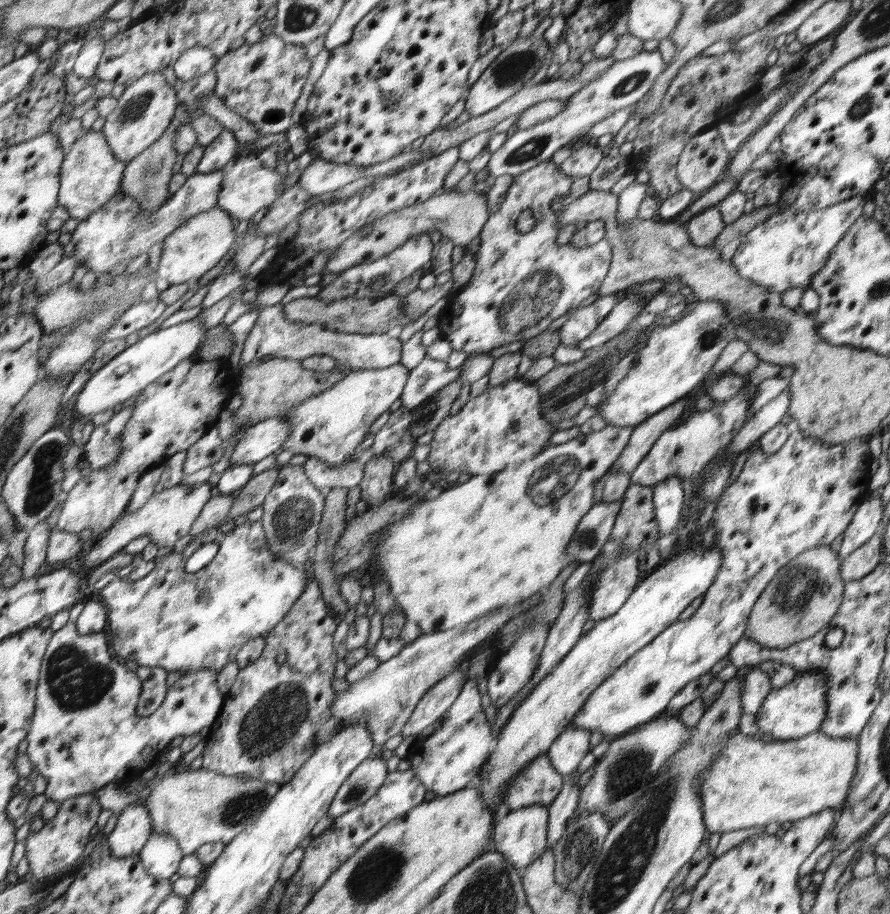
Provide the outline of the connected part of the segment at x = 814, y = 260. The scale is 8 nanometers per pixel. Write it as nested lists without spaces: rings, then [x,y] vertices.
[[[858,195],[822,210],[775,213],[745,234],[731,263],[742,278],[779,293],[794,287],[810,287],[841,238],[862,215],[866,199]]]

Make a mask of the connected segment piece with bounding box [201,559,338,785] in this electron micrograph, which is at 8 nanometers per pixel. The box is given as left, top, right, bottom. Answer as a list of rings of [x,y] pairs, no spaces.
[[[311,559],[302,569],[309,576],[305,592],[295,602],[289,614],[264,637],[262,654],[250,666],[240,670],[225,696],[226,706],[221,714],[223,717],[205,741],[201,766],[204,770],[285,785],[300,772],[301,766],[317,750],[318,744],[313,741],[314,734],[332,718],[329,708],[336,692],[331,687],[338,662],[336,654],[332,652],[332,632],[336,630],[336,622],[326,608],[327,603],[321,594],[321,587],[313,578]]]

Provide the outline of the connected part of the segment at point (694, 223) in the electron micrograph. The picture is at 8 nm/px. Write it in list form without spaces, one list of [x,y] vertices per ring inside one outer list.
[[[714,205],[691,217],[684,226],[692,243],[701,247],[710,247],[724,230],[725,224],[719,206]]]

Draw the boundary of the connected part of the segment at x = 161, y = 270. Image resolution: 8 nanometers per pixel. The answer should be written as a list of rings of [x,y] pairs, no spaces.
[[[217,206],[186,219],[179,227],[176,227],[176,230],[174,230],[172,234],[169,234],[162,241],[163,247],[160,254],[158,270],[152,273],[157,277],[166,278],[170,285],[199,280],[203,274],[206,274],[208,270],[214,268],[214,266],[218,264],[236,240],[237,235],[235,227],[232,225],[232,220],[233,216],[228,214],[228,211],[222,210]]]

